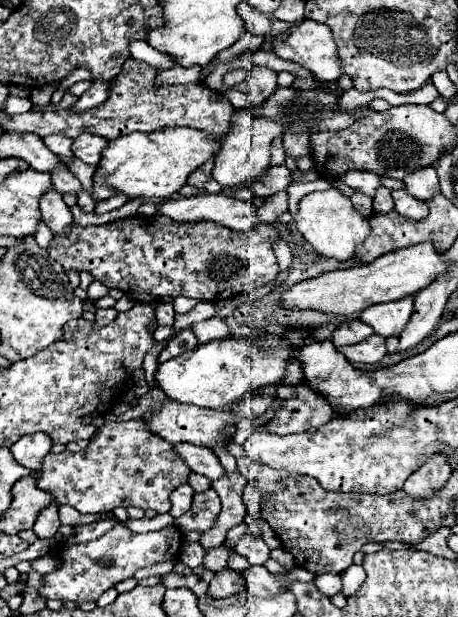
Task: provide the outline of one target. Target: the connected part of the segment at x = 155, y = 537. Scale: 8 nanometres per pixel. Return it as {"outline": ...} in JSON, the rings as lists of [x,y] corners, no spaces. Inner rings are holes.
{"outline":[[[118,523],[114,529],[104,533],[102,537],[78,543],[78,545],[60,545],[58,559],[60,567],[54,573],[44,575],[44,587],[40,593],[48,599],[62,599],[62,601],[96,601],[106,589],[114,587],[116,583],[132,577],[140,567],[158,565],[164,561],[170,561],[176,557],[178,547],[182,543],[182,535],[176,531],[174,525],[168,525],[160,531],[150,533],[134,533],[126,529],[122,523]],[[100,559],[108,559],[108,565],[102,565]]]}

